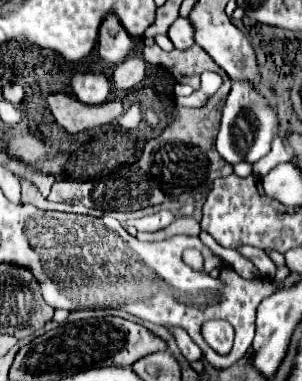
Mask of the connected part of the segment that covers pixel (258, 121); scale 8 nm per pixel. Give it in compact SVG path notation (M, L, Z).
M244 81L232 83L230 95L222 109L222 125L220 125L218 139L216 139L216 149L220 157L228 161L230 165L236 165L240 161L256 163L270 151L272 131L276 123L278 123L278 115L268 95L268 89L258 91L250 83L244 83Z

